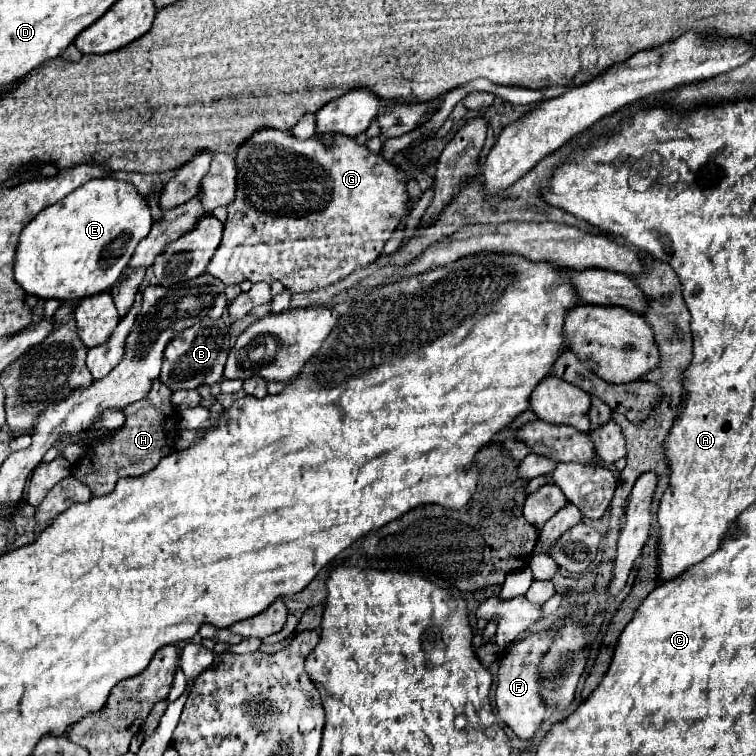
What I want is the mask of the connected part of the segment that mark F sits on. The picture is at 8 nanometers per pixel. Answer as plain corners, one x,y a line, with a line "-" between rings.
571,603
569,611
565,615
561,615
549,629
539,631
539,633
527,633
521,641
513,643
505,653
501,653
499,657
499,675
497,675
497,689
495,689
495,705
497,705
497,713
501,717
501,721
521,739
521,741
531,741
535,731
539,729
539,725
545,719
545,711
547,711
547,703
543,701
539,687
541,687
541,675
539,675
539,665
549,649
549,645
553,643
555,635
559,633
559,629
573,621
579,623
585,619
585,611
587,605
579,605
579,603

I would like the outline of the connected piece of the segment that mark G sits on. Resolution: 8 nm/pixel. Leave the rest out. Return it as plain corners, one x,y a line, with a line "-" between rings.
263,127
259,131
255,131
247,141
243,141
237,149
235,155
235,163
237,163
237,193
235,199
227,205
227,221
225,221
225,231
223,231
223,239
221,245
217,247
215,257
211,259
207,273
213,277
219,277
225,285
235,285
241,283
243,279
249,279
251,283
257,281
281,281
285,287
289,287
293,293
303,293
303,291
313,291
319,287
327,287
331,283
335,283
337,279
349,275
351,271
369,265
371,261
375,261
375,257
381,255
385,243
389,241
391,233
395,231
395,227
399,225
401,217
407,211
407,187
405,187
405,177
397,173
397,169
387,163
381,155
371,153
365,145
355,143
355,139
351,137
343,137
343,135
333,135
335,141
331,145
327,145
323,141
323,137
313,135
311,139
297,139
291,131
281,131
281,129
271,129
271,127

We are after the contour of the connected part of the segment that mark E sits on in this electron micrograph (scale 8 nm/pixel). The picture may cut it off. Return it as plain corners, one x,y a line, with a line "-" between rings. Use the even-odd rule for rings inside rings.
87,181
25,225
17,245
15,279
25,293
41,299
83,299
107,291
119,281
127,257
147,237
147,229
151,229
151,209
133,183

